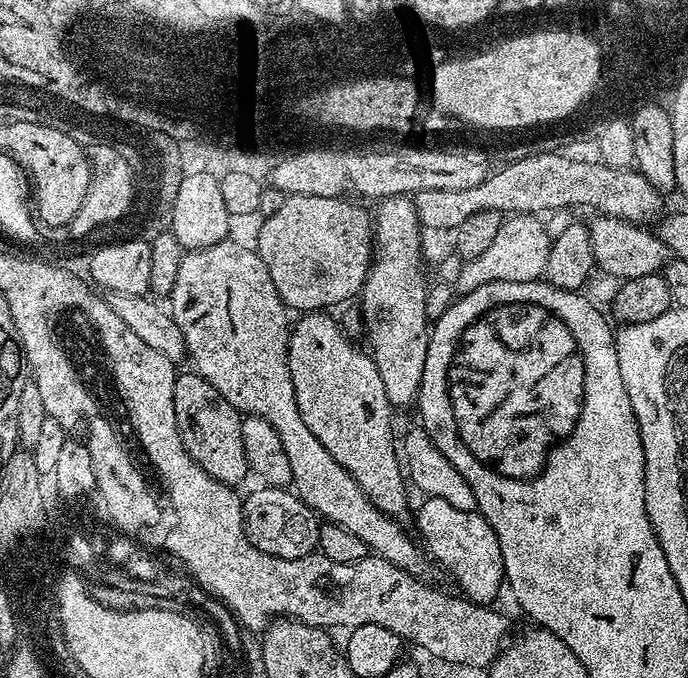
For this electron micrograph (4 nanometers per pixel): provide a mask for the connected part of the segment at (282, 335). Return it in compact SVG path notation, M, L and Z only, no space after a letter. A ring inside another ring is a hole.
M229 238L209 248L185 251L182 266L178 266L178 282L174 282L174 290L170 293L170 313L182 330L187 355L196 363L193 364L195 371L206 378L206 382L210 382L210 386L214 386L214 390L218 390L218 394L222 394L222 398L226 398L226 402L230 402L237 412L265 419L274 428L290 460L293 474L291 487L312 511L325 521L340 524L358 535L375 555L380 555L399 569L412 575L425 575L425 553L419 545L412 542L393 517L377 510L362 486L358 486L352 475L334 462L330 450L326 450L326 446L322 446L322 442L318 442L318 438L306 430L306 422L302 422L302 414L298 414L298 402L294 398L294 378L290 378L289 309L280 301L278 290L274 290L274 282L270 282L270 274L262 258L249 245L247 248L244 244L235 244L234 240Z

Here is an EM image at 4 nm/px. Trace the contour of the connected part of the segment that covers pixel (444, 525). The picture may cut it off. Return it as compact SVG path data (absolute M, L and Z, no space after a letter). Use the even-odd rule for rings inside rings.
M430 496L424 499L421 499L420 509L416 512L416 526L420 530L421 536L424 538L424 542L422 541L423 547L427 549L430 553L432 551L432 556L434 559L437 560L438 563L441 564L442 567L445 568L446 571L449 572L450 575L456 579L456 584L459 591L462 593L465 600L470 600L474 604L483 604L485 606L492 606L495 605L497 602L496 595L499 594L500 588L501 592L502 589L505 587L506 581L504 578L504 563L502 562L502 546L498 546L498 534L494 534L494 526L490 526L490 522L486 522L486 518L481 516L479 511L474 512L467 512L466 510L457 510L455 506L450 506L450 502L446 502L446 498L438 498L437 496Z

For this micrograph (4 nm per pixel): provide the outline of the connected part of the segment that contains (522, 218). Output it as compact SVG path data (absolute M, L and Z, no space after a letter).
M516 214L505 219L500 225L493 244L478 254L478 258L463 263L461 274L454 283L457 293L473 292L475 288L490 282L530 282L544 276L547 254L550 245L550 234L539 224L532 214Z

